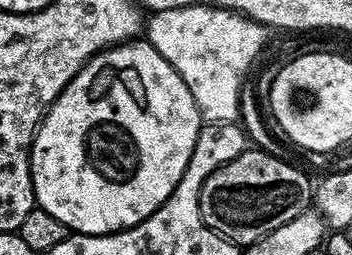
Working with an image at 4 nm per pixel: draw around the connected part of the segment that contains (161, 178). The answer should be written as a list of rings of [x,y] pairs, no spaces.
[[[137,38],[99,52],[98,55],[88,59],[82,66],[82,70],[78,70],[78,74],[74,74],[72,81],[62,90],[62,94],[58,94],[56,101],[45,112],[40,127],[32,138],[30,174],[36,204],[44,208],[46,214],[54,214],[54,218],[58,218],[58,222],[62,222],[73,233],[82,236],[105,236],[108,232],[120,232],[123,228],[133,228],[138,222],[154,214],[154,210],[158,210],[158,206],[162,206],[162,202],[170,198],[174,186],[178,186],[186,170],[186,162],[190,162],[190,154],[194,154],[194,142],[198,138],[201,123],[200,111],[186,82],[182,82],[178,70],[174,70],[174,66],[170,66],[170,62],[166,62],[166,58],[162,58],[162,54],[158,54],[156,47],[148,43],[147,39]]]

